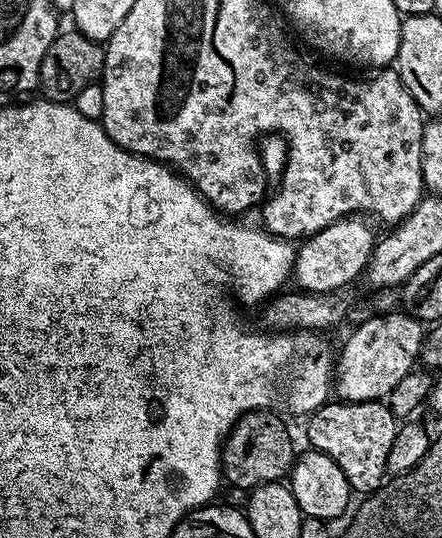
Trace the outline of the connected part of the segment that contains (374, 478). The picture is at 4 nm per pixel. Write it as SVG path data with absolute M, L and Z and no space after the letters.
M327 401L317 407L306 421L309 446L332 457L332 461L340 465L340 473L348 477L351 492L373 493L382 486L388 475L388 449L392 449L392 441L396 441L396 433L400 426L399 420L395 419L385 402Z

